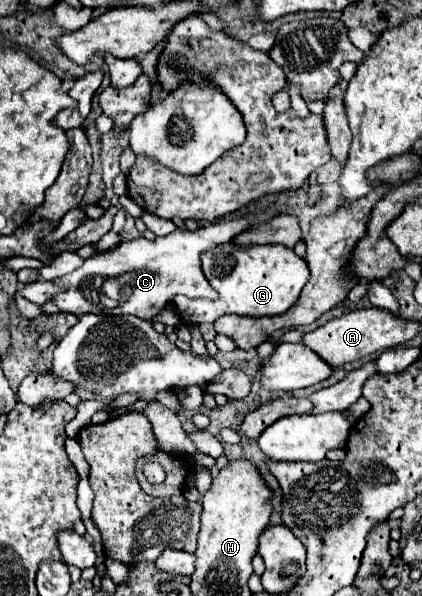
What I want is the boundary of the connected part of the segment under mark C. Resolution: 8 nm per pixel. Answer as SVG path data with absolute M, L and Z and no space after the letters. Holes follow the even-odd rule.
M268 210L268 212L250 214L250 216L238 218L238 220L212 222L212 224L198 228L196 232L174 230L168 236L156 238L154 242L150 242L142 236L136 240L130 240L130 242L122 242L108 252L100 252L100 254L84 260L84 264L78 270L74 270L72 274L54 278L52 282L56 286L60 286L62 292L52 296L52 302L60 308L60 312L70 312L76 316L82 316L88 312L92 312L92 314L134 314L142 320L152 320L178 294L184 294L190 298L216 298L218 292L214 292L214 288L208 284L206 276L202 274L200 254L206 248L212 248L214 244L230 242L234 238L234 234L238 234L240 230L244 230L256 222L266 222L272 216L276 216L276 214ZM122 276L124 276L124 300L118 302L104 294L104 282L110 278L114 280L114 278L122 278Z

